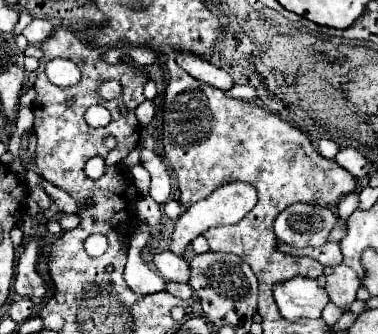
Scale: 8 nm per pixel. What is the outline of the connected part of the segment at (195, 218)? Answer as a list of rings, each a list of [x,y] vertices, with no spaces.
[[[230,182],[220,186],[218,190],[214,190],[206,200],[200,200],[196,204],[192,204],[176,222],[174,234],[172,234],[172,244],[170,250],[178,256],[184,254],[186,246],[200,234],[204,234],[208,228],[216,228],[216,226],[224,226],[224,224],[236,224],[244,214],[248,214],[248,210],[252,210],[252,206],[256,206],[256,190],[250,184],[244,182]]]

